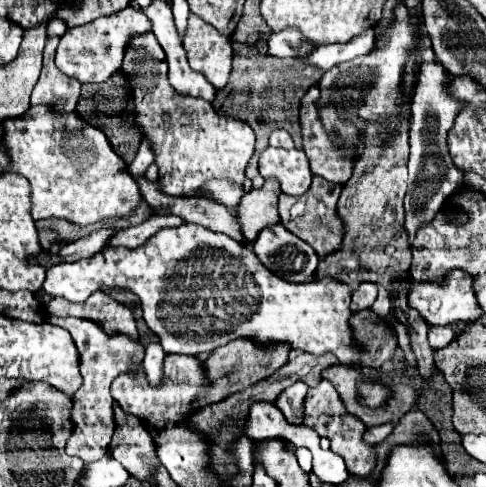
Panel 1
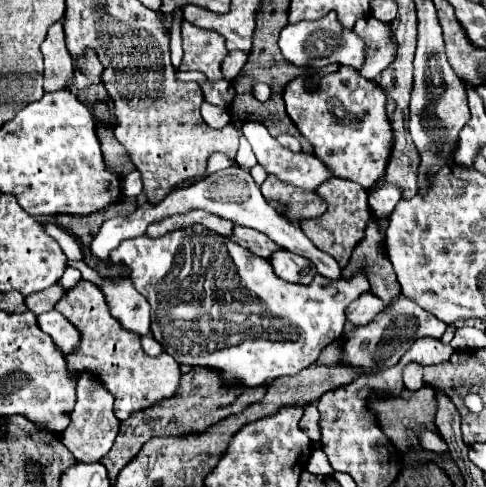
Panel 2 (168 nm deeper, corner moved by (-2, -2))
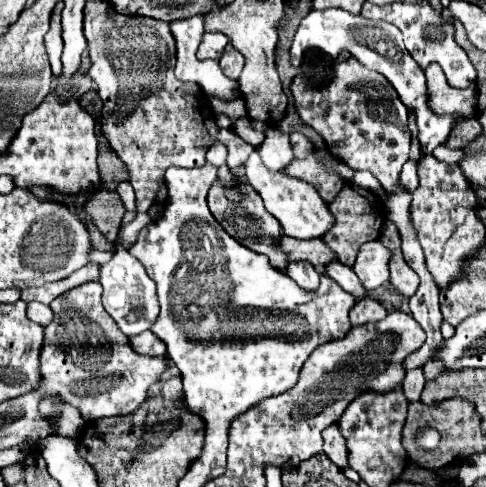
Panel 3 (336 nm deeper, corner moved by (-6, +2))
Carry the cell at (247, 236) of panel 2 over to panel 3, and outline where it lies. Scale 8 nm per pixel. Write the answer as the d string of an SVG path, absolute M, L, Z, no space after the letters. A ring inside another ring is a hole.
M284 234L278 246L288 256L288 260L308 260L320 274L324 274L324 266L336 258L334 252L320 238L298 240Z

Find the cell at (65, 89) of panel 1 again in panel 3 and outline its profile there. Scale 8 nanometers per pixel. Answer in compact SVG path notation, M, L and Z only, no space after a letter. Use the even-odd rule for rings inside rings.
M62 2L54 8L52 12L52 20L50 20L50 30L44 38L48 56L50 56L50 66L54 72L54 78L60 76L62 64L60 64L60 54L62 54L62 26L60 26L60 12L62 12Z

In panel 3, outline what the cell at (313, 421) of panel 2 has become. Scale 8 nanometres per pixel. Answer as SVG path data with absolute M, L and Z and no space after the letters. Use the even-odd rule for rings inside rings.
M330 424L328 428L324 428L322 438L324 438L324 454L326 454L336 466L340 466L340 468L348 466L348 462L346 462L344 438L340 436L338 426L336 426L336 424Z

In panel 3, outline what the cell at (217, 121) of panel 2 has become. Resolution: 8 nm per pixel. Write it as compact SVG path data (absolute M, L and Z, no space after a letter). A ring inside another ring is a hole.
M274 126L266 132L266 140L256 148L256 152L270 170L282 170L294 158L288 134L276 130Z

